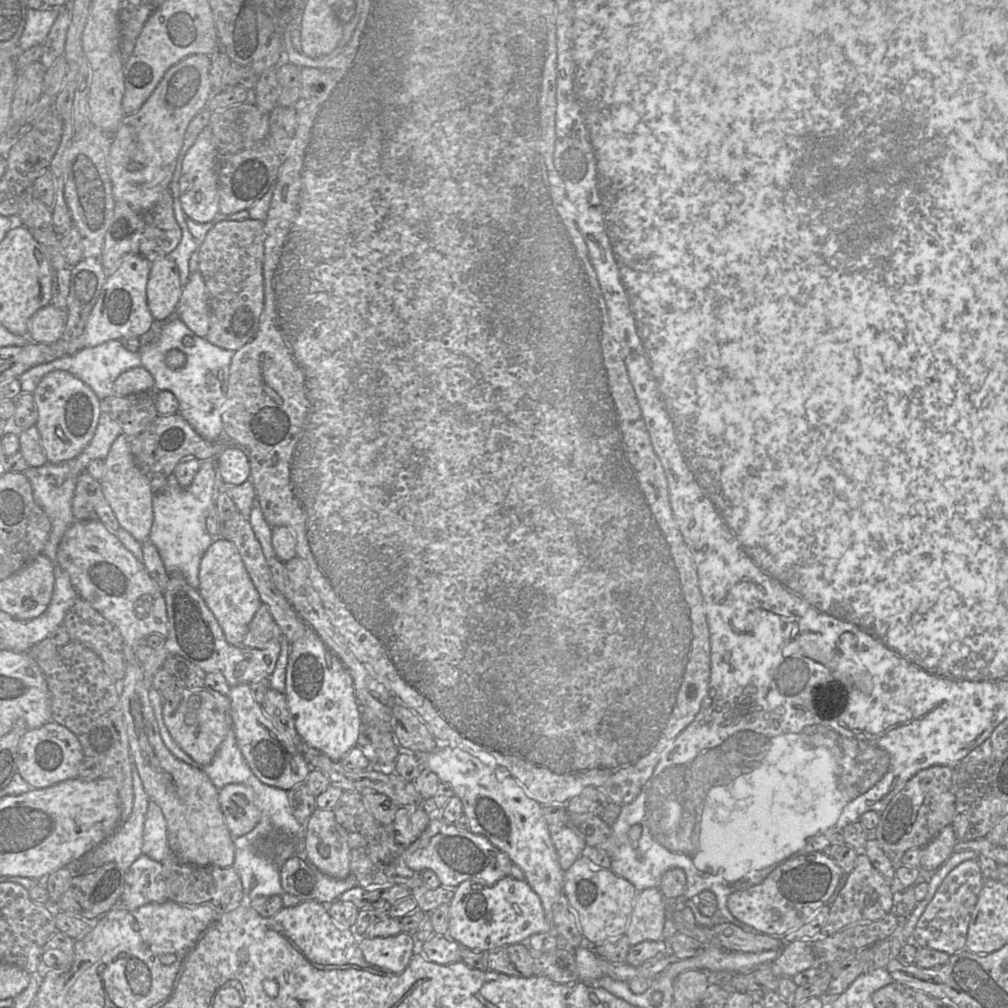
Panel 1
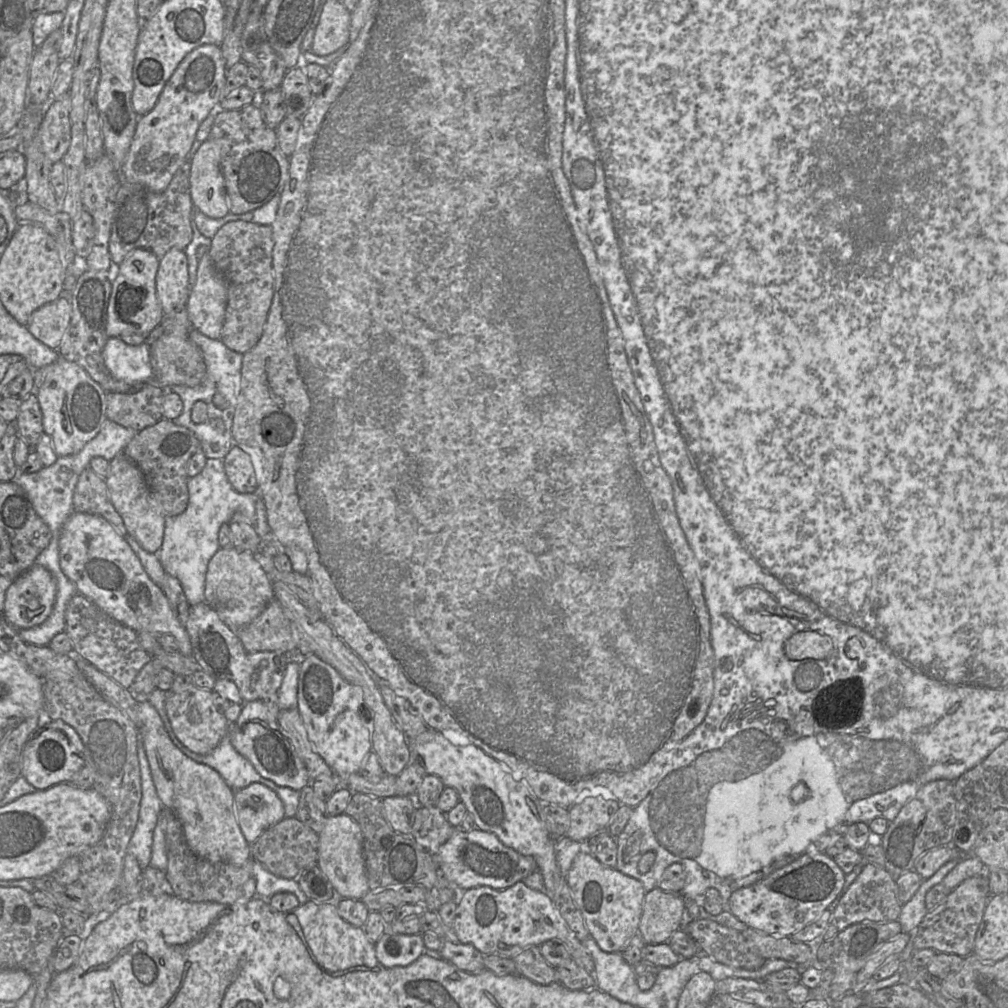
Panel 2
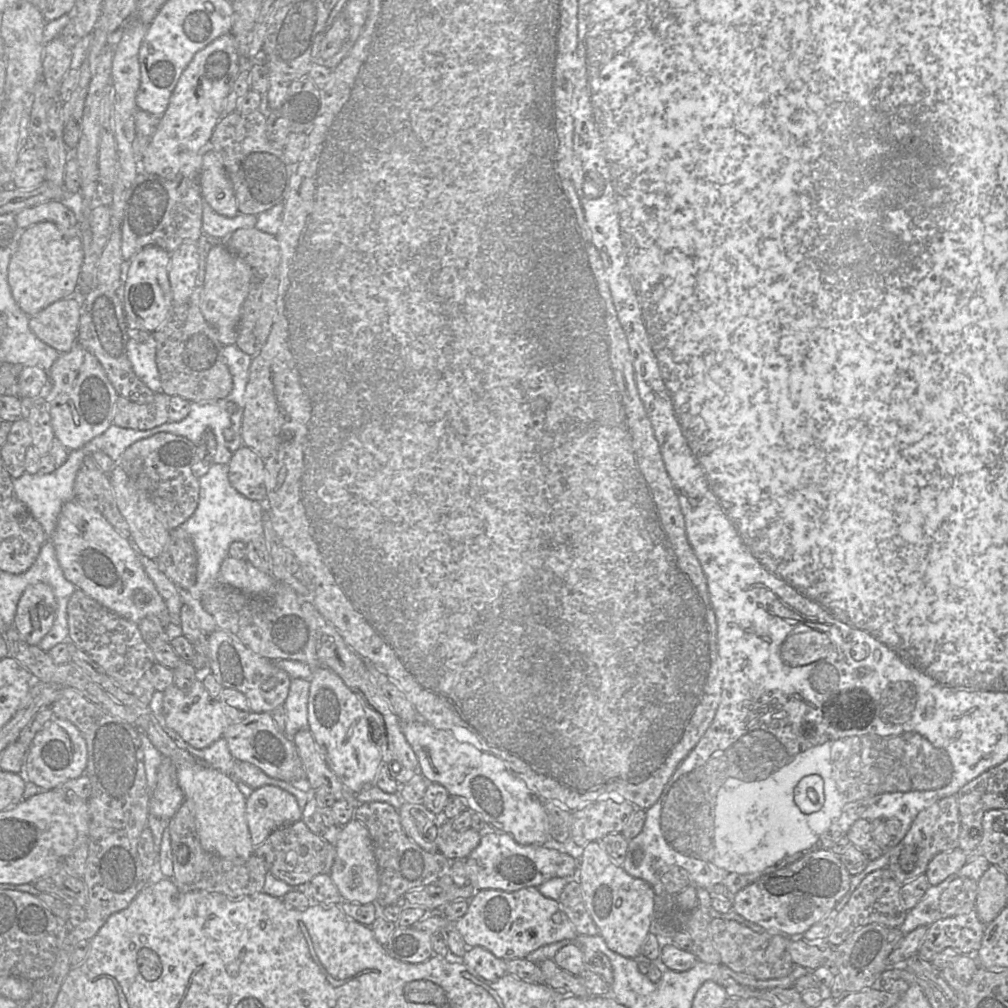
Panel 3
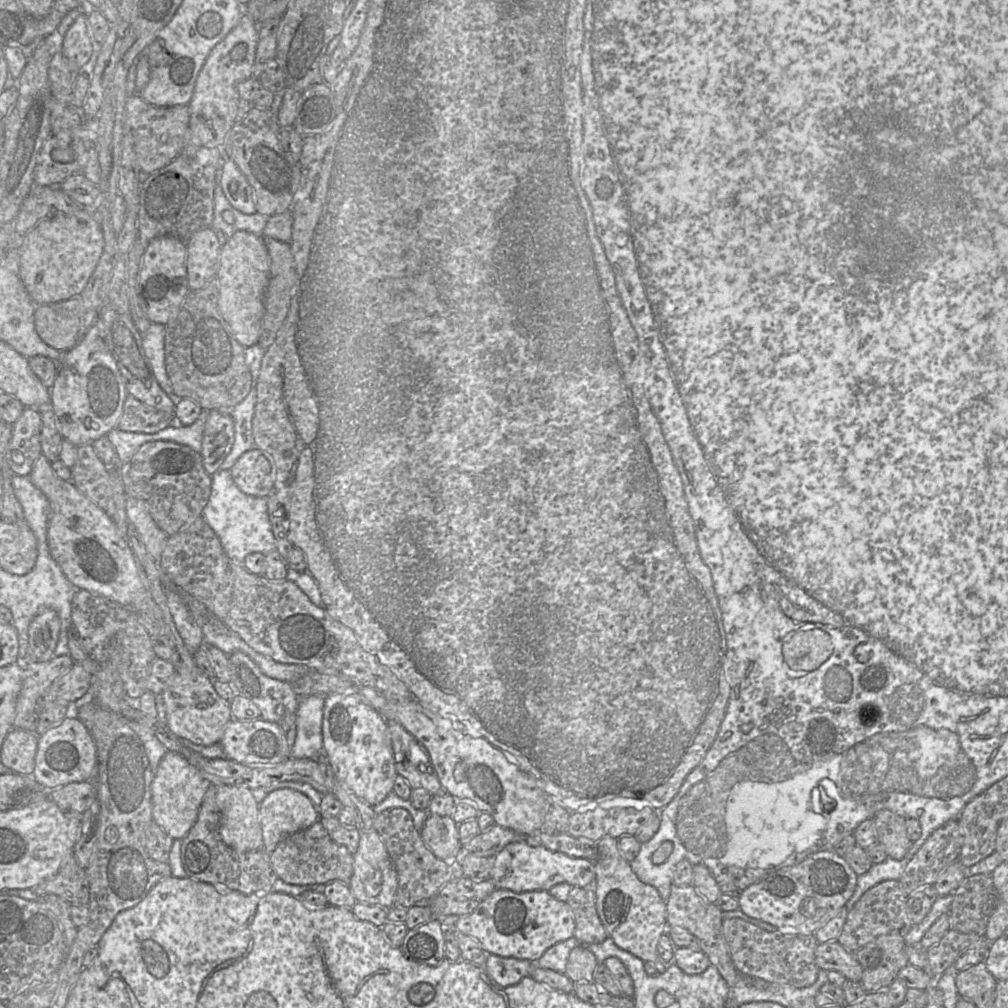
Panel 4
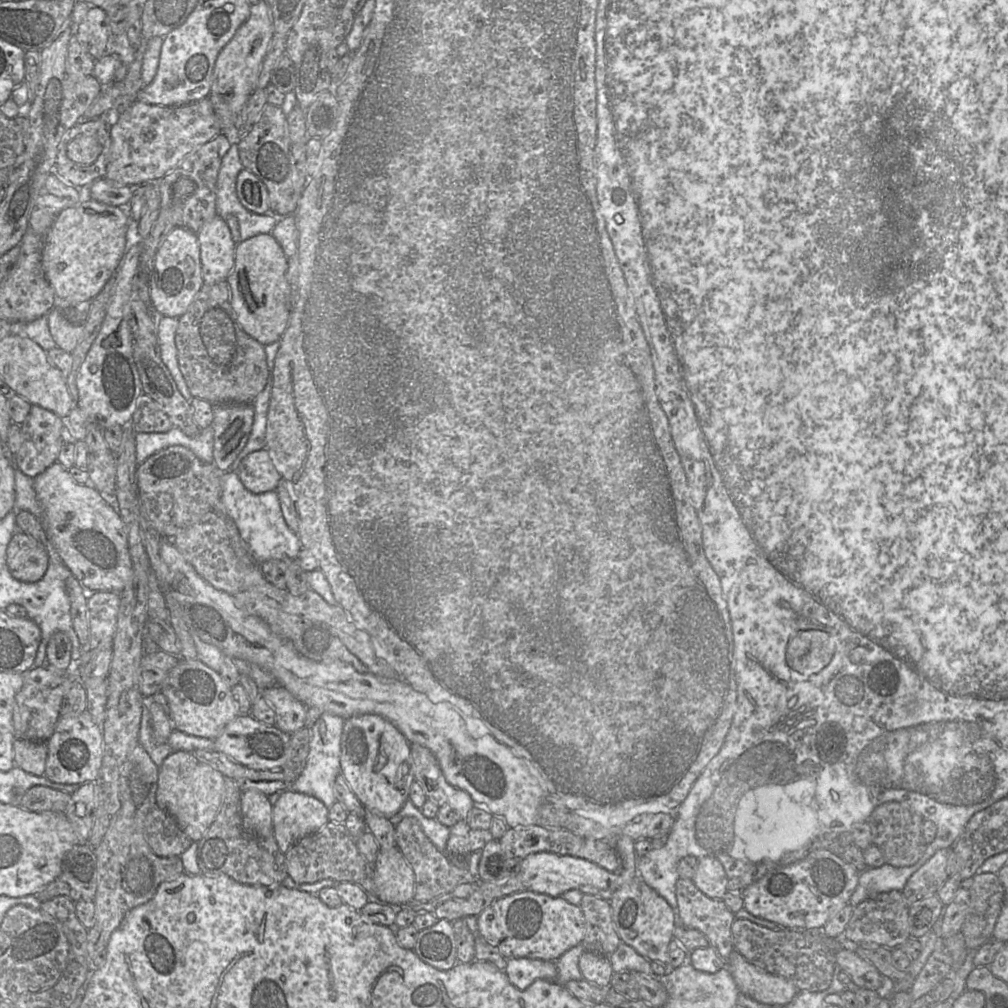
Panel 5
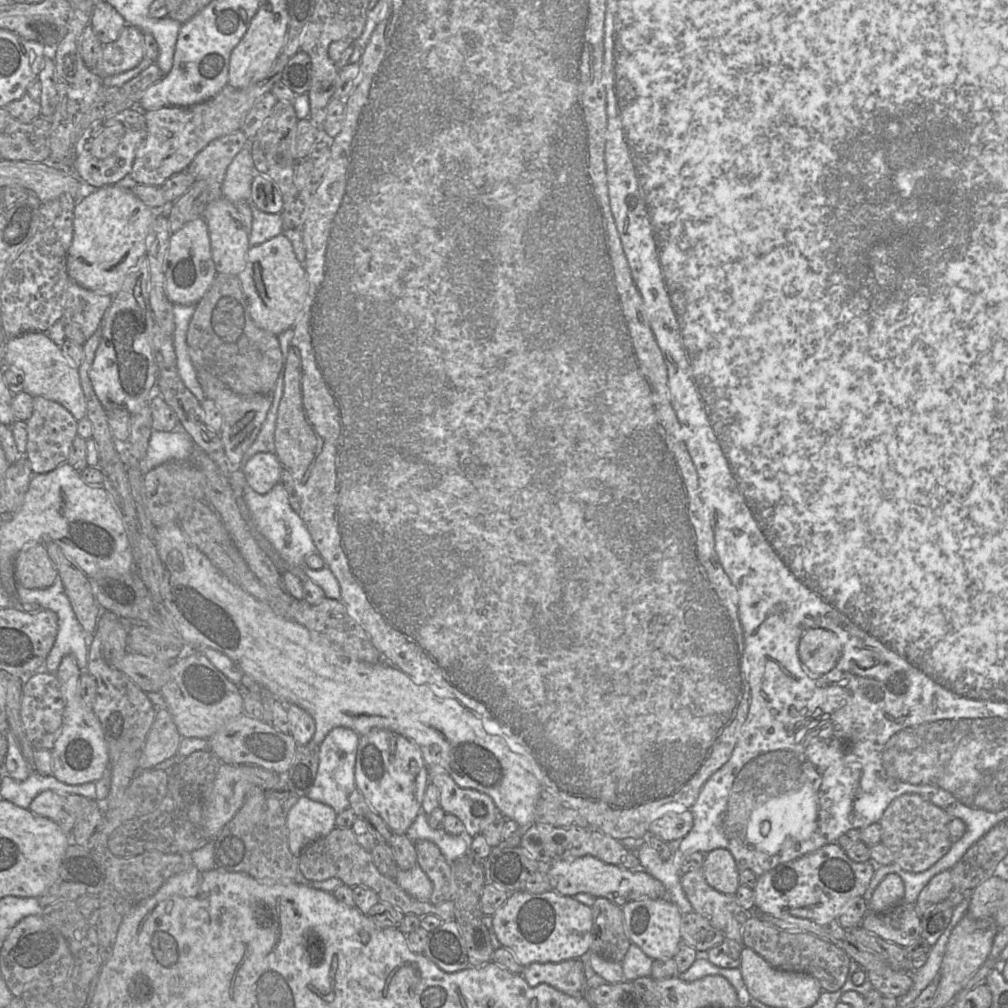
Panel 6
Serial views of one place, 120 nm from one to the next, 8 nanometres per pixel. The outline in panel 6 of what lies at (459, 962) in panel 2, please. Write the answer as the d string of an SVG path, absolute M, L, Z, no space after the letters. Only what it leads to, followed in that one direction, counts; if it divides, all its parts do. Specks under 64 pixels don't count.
M581 959L531 963L524 967L521 976L531 987L548 985L572 997L583 997L587 989Z

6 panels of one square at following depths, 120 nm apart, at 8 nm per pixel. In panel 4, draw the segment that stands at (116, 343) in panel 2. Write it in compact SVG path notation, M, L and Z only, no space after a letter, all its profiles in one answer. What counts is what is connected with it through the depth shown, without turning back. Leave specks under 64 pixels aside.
M150 322L143 335L142 347L159 386L174 402L177 402L182 398L173 394L165 369L164 333L165 325Z

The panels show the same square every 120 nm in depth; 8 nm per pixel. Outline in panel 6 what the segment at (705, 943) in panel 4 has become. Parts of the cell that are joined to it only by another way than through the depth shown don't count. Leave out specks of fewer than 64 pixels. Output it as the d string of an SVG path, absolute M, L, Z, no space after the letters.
M702 869L683 874L680 883L693 912L721 930L726 939L742 942L742 931L749 911L738 904L734 894L724 894L712 888Z

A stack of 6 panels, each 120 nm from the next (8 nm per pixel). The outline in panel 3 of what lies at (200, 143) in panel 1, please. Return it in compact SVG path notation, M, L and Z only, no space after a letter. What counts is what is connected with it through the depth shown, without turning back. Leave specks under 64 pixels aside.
M213 150L203 154L200 185L204 202L217 214L228 218L239 214L232 183L220 156Z

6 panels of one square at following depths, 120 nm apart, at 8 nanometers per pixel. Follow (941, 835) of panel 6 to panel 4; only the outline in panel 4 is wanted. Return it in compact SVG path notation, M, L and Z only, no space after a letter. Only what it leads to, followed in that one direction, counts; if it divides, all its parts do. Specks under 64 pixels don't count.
M881 810L872 818L880 844L888 857L901 860L909 851L912 841L907 835L906 818L890 810Z

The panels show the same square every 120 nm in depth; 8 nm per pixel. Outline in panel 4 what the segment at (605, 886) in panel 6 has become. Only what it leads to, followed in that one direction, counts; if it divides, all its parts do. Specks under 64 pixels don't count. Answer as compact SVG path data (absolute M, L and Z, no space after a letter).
M513 842L506 845L494 856L491 880L498 889L513 892L549 891L553 886L560 883L591 888L594 891L595 863L562 852L550 851L542 846L533 847L525 842Z

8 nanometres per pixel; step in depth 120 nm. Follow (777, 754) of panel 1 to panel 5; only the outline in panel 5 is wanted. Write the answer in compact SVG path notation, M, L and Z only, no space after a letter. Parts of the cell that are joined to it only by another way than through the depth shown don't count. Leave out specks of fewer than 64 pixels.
M809 781L777 786L761 786L750 790L736 811L737 838L729 848L729 856L735 859L762 862L777 861L784 854L796 851L818 832L816 808L809 800L813 797L813 785Z

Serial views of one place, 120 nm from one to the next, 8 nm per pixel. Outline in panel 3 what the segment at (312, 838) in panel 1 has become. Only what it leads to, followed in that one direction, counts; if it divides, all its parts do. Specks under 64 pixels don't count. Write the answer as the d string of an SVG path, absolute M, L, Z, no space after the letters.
M352 819L342 827L335 844L336 857L330 877L344 901L353 903L375 903L379 892L379 875L372 840L366 826Z

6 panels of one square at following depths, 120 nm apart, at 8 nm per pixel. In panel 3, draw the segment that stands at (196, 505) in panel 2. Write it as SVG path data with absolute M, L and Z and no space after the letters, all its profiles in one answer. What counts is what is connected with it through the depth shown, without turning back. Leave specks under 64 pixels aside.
M213 463L209 471L199 478L199 502L195 512L179 528L192 538L197 553L196 583L189 590L180 589L183 603L194 614L200 629L210 634L219 629L215 619L201 604L201 595L207 589L220 583L219 572L222 562L229 556L229 547L234 541L247 543L263 536L264 502L251 500L240 494L230 483L228 466Z

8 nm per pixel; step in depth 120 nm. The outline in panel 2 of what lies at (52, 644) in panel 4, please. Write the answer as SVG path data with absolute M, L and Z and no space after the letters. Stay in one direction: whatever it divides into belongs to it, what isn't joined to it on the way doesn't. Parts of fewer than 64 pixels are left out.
M34 564L6 590L3 615L18 630L38 626L51 614L56 592L51 572Z

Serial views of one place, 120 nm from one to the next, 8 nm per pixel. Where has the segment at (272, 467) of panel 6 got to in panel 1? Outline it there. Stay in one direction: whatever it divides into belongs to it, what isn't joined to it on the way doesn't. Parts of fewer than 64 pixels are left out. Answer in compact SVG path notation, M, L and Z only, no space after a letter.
M225 446L214 460L224 485L237 486L250 479L249 459L235 446Z

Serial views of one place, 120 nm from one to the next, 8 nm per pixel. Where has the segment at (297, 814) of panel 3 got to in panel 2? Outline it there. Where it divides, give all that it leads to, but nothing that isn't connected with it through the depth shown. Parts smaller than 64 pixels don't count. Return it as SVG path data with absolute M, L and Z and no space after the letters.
M252 783L235 792L234 810L237 822L249 844L285 818L281 799L273 790L260 783Z

